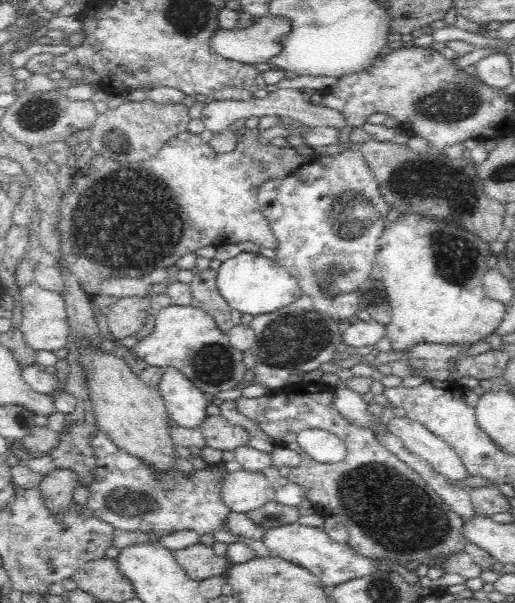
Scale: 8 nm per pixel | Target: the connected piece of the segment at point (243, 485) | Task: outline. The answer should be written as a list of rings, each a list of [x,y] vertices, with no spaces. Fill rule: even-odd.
[[[240,470],[226,474],[223,503],[235,513],[249,514],[275,502],[275,491],[262,472]]]

